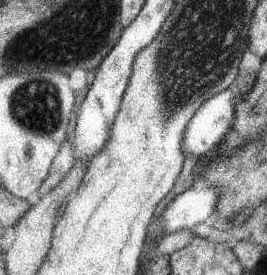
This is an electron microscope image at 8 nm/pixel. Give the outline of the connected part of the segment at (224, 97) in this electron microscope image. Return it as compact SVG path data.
M222 91L209 98L192 118L183 142L185 156L203 158L225 140L236 118L237 100L229 92Z

